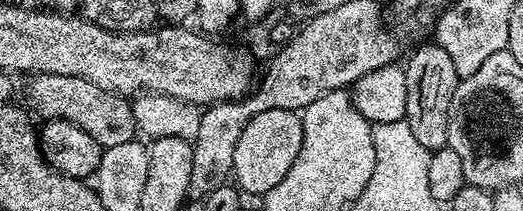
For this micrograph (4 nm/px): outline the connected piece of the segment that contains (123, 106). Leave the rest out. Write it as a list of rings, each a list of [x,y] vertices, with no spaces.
[[[36,74],[29,82],[30,102],[43,114],[43,119],[63,118],[75,122],[77,126],[84,128],[84,132],[88,132],[88,136],[93,136],[96,144],[103,148],[135,141],[139,129],[129,97],[113,94],[104,88],[96,88],[96,84],[88,80],[80,80],[80,76]]]

